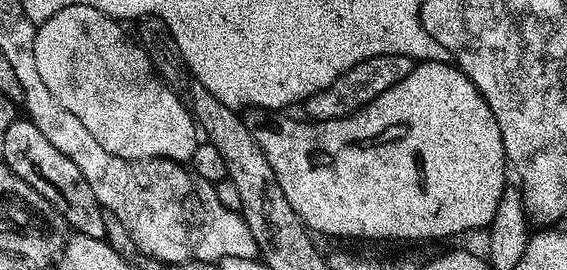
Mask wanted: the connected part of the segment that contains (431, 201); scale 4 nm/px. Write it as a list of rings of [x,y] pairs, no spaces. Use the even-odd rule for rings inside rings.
[[[419,62],[412,69],[412,73],[408,73],[408,77],[404,77],[404,81],[400,81],[400,85],[392,85],[392,89],[388,89],[388,93],[380,93],[380,97],[376,97],[376,101],[372,101],[366,107],[360,108],[356,113],[352,113],[348,117],[340,117],[332,121],[320,121],[319,123],[307,121],[305,118],[289,119],[289,114],[274,113],[263,121],[259,127],[253,128],[256,141],[260,145],[260,149],[264,149],[264,157],[268,157],[268,165],[272,165],[272,173],[276,173],[276,181],[280,185],[280,189],[284,193],[284,197],[288,197],[288,205],[292,205],[292,209],[296,209],[296,213],[302,218],[302,222],[306,224],[311,232],[322,235],[339,235],[342,239],[426,239],[422,241],[434,241],[430,239],[450,239],[453,235],[462,235],[465,231],[474,231],[477,227],[486,229],[490,226],[490,221],[497,211],[497,207],[504,203],[502,194],[506,191],[506,171],[508,172],[508,164],[506,161],[506,150],[504,149],[504,141],[500,137],[500,125],[496,125],[496,117],[492,117],[492,109],[488,109],[488,101],[484,101],[484,97],[476,89],[474,82],[469,79],[462,68],[449,63],[423,63]]]

